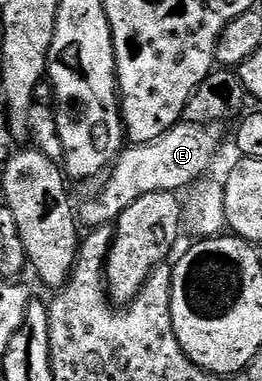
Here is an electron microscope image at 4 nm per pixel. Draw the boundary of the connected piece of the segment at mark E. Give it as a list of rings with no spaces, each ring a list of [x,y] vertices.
[[[184,121],[149,144],[128,145],[110,167],[103,191],[96,198],[89,199],[83,207],[78,207],[78,221],[87,228],[106,226],[114,223],[134,201],[143,196],[182,192],[190,182],[198,183],[198,178],[210,168],[219,150],[219,129],[215,124]]]

